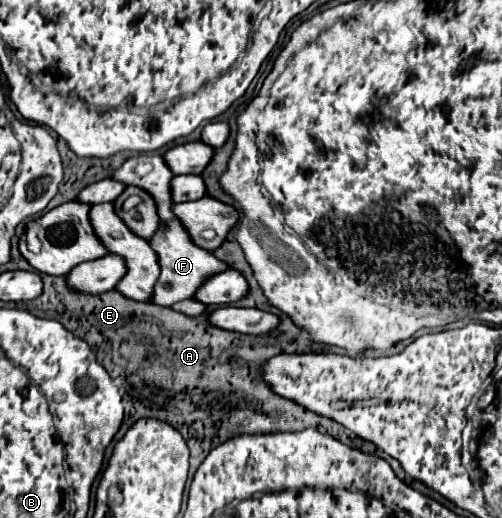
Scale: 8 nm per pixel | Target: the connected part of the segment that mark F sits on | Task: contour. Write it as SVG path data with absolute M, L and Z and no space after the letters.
M166 211L166 215L160 217L160 219L162 219L160 227L158 227L156 235L150 239L150 245L156 251L160 267L162 267L162 273L160 273L160 279L156 283L152 303L170 307L176 301L192 297L206 279L210 279L212 275L216 275L220 271L226 271L230 267L224 261L220 261L212 251L196 247L196 243L192 243L192 239L188 239L188 231L184 231L182 223L174 215L170 215Z

